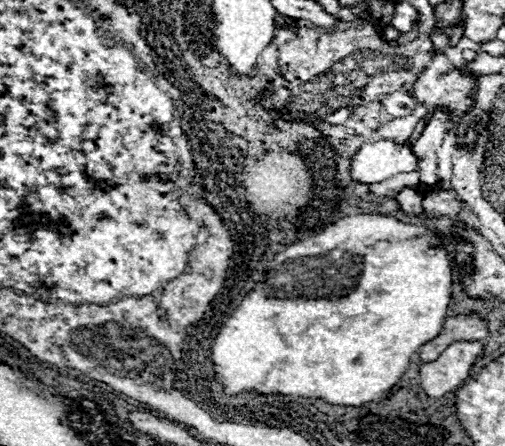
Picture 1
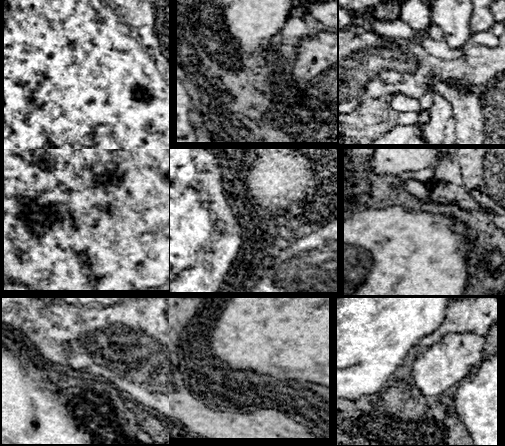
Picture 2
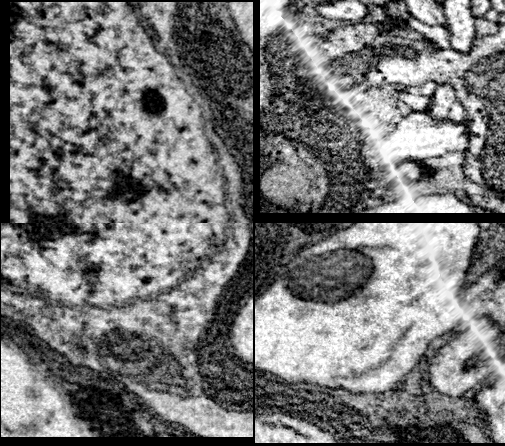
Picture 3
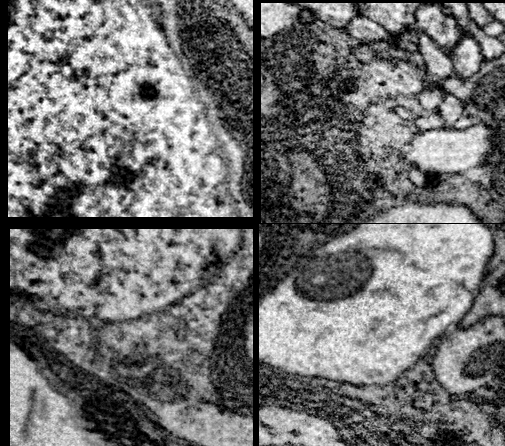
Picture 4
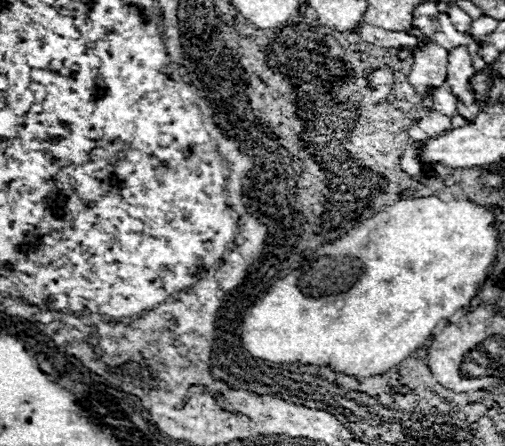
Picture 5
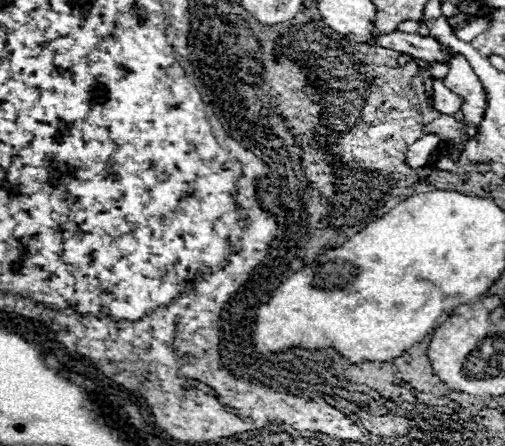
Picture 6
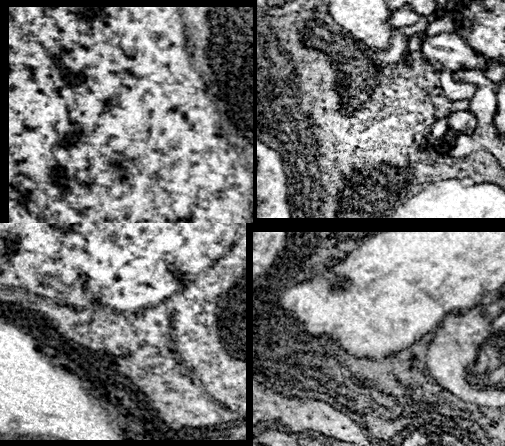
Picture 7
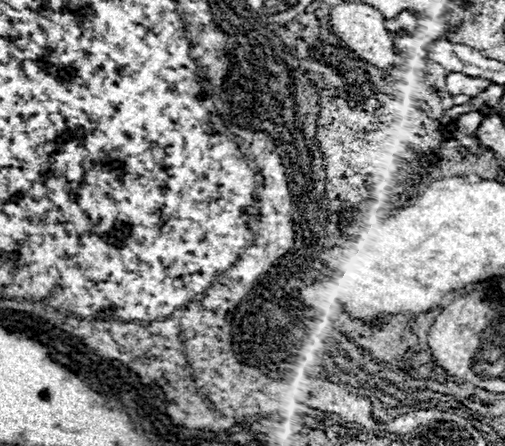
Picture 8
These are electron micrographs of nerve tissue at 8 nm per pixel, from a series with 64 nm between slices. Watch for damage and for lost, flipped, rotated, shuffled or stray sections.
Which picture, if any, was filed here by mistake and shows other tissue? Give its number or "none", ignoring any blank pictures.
none

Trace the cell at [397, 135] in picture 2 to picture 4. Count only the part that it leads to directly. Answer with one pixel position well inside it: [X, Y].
[435, 152]

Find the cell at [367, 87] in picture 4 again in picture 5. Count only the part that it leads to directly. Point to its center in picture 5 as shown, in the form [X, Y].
[380, 77]

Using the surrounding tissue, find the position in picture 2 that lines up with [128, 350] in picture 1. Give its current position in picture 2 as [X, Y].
[129, 347]

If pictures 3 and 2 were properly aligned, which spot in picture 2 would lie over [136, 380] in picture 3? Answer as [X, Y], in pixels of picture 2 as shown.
[133, 382]

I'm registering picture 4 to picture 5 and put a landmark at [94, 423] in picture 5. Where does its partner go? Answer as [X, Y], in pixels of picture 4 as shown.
[103, 428]

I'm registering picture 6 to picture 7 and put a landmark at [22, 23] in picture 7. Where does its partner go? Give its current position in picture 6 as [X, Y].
[13, 16]

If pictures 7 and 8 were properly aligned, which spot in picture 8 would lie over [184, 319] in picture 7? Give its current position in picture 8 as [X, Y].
[189, 331]

